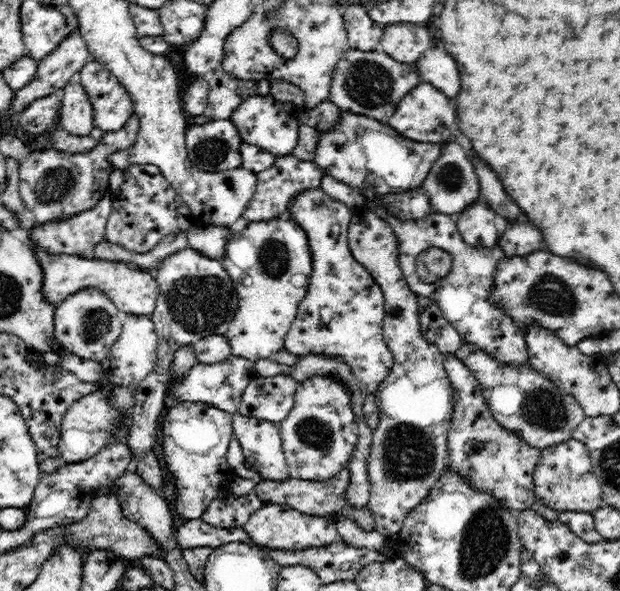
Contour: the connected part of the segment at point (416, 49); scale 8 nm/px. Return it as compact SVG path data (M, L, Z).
M394 23L384 27L379 50L386 52L396 61L414 64L436 41L428 29L414 23Z

